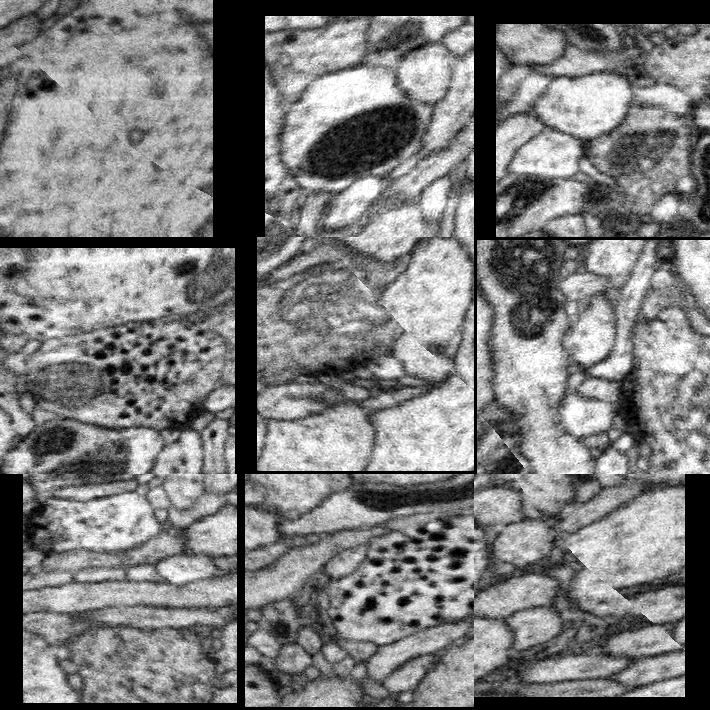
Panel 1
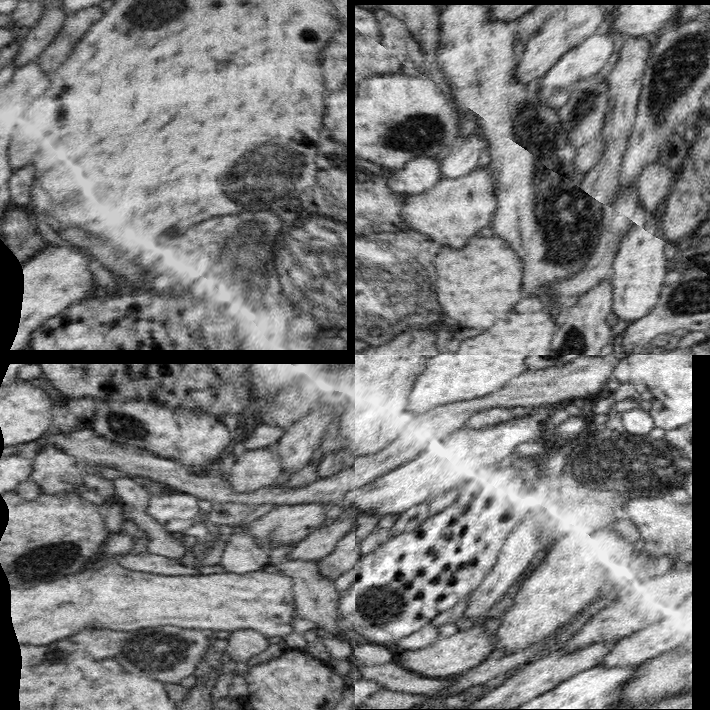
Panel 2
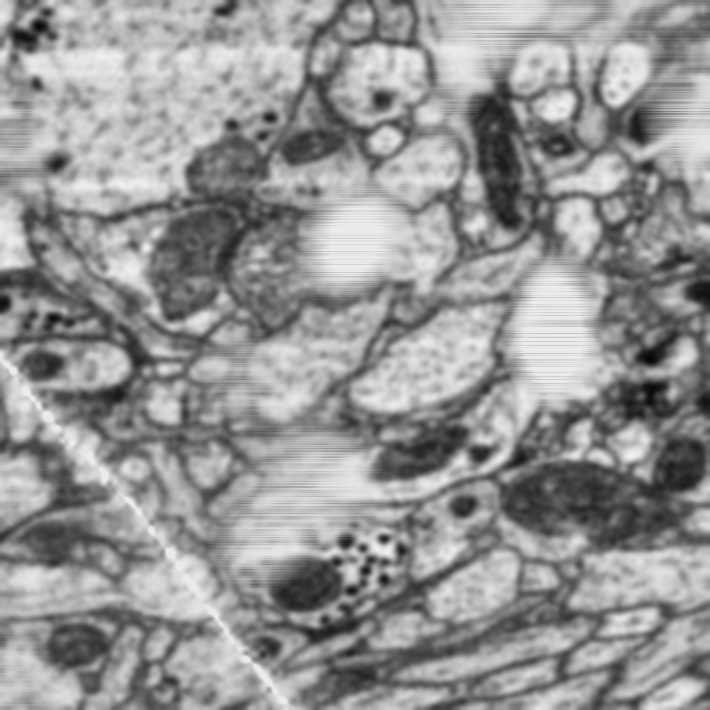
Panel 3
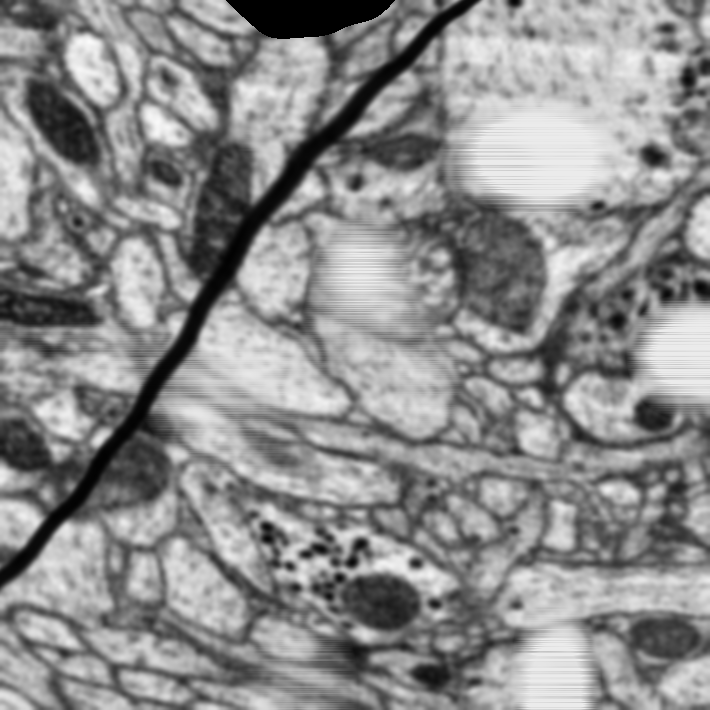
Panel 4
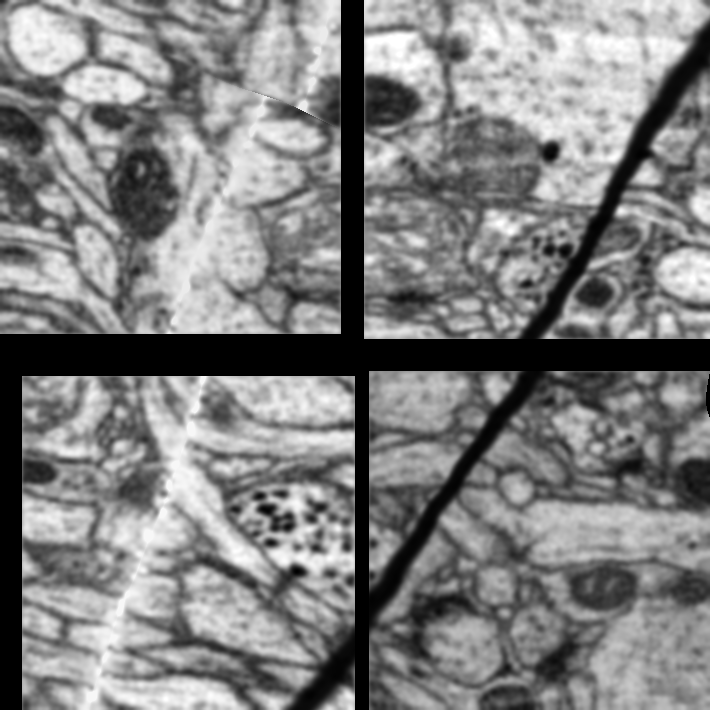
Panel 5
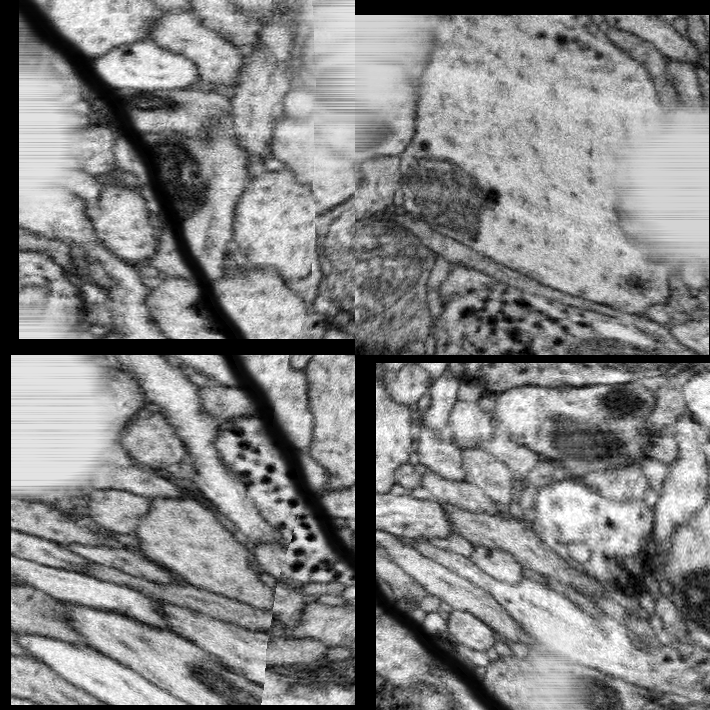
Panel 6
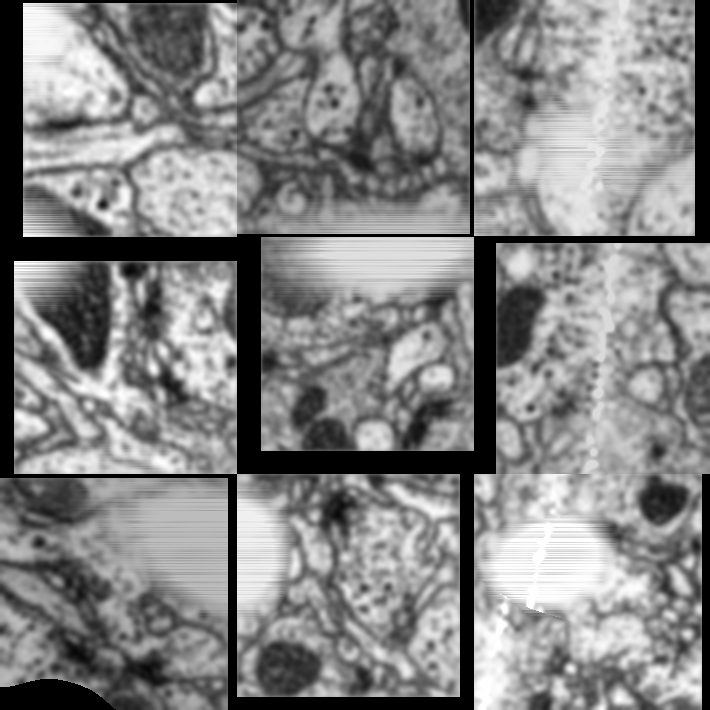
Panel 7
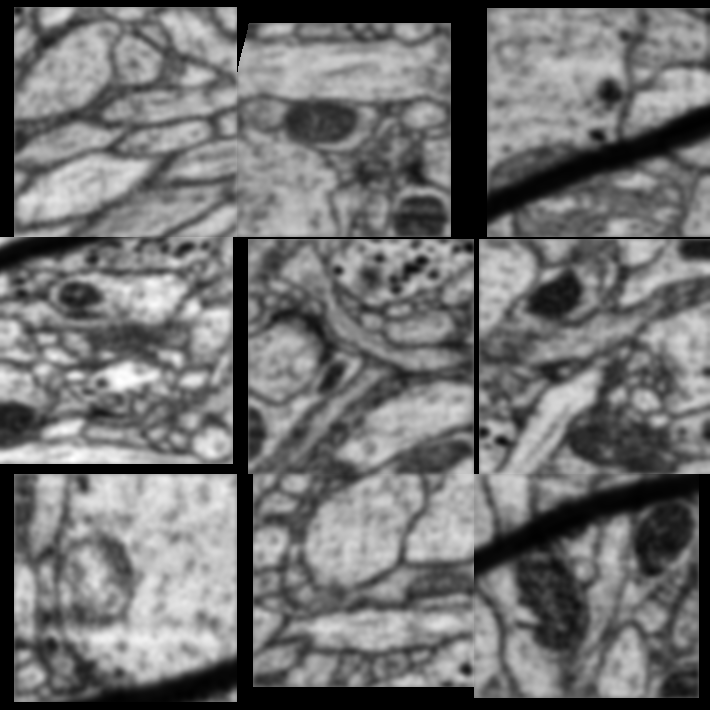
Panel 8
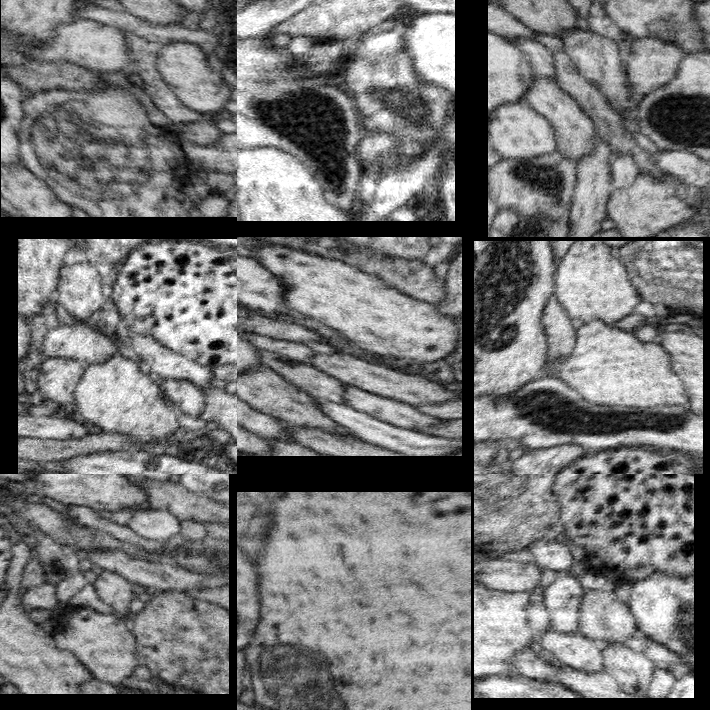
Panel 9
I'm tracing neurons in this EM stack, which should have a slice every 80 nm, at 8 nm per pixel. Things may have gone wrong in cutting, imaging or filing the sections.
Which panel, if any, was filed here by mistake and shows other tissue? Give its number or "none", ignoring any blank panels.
7

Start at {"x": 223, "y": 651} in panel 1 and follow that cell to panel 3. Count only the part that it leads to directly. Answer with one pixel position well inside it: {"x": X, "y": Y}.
{"x": 159, "y": 641}

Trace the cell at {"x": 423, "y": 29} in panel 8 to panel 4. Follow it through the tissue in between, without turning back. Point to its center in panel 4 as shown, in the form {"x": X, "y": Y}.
{"x": 561, "y": 538}

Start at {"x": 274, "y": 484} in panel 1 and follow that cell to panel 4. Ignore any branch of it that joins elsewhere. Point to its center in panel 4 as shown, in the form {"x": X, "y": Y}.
{"x": 401, "y": 388}

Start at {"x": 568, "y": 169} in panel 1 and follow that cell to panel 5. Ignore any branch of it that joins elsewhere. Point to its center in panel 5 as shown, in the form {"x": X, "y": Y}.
{"x": 99, "y": 84}

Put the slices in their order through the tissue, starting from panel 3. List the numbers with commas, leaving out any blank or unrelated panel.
3, 4, 2, 8, 5, 6, 9, 1

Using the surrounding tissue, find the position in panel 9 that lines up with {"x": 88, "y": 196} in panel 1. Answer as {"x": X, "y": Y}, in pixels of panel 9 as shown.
{"x": 442, "y": 612}

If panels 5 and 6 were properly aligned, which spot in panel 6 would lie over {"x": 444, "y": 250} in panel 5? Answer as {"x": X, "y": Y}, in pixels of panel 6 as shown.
{"x": 410, "y": 285}

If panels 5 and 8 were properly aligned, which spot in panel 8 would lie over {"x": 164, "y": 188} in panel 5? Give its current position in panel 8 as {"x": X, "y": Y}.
{"x": 530, "y": 604}

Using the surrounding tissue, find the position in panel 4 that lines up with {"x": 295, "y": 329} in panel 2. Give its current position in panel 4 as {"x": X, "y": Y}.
{"x": 456, "y": 336}

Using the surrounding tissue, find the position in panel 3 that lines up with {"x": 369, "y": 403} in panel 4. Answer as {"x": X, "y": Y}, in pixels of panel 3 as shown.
{"x": 324, "y": 400}

